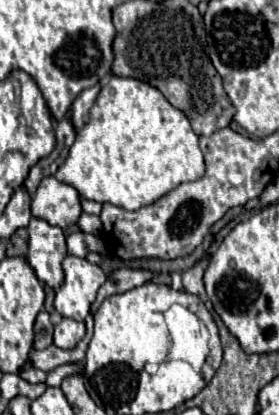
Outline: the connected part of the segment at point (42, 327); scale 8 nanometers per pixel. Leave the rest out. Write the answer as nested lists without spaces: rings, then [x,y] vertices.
[[[42,310],[34,324],[34,350],[44,350],[52,344],[52,322],[50,314]]]

